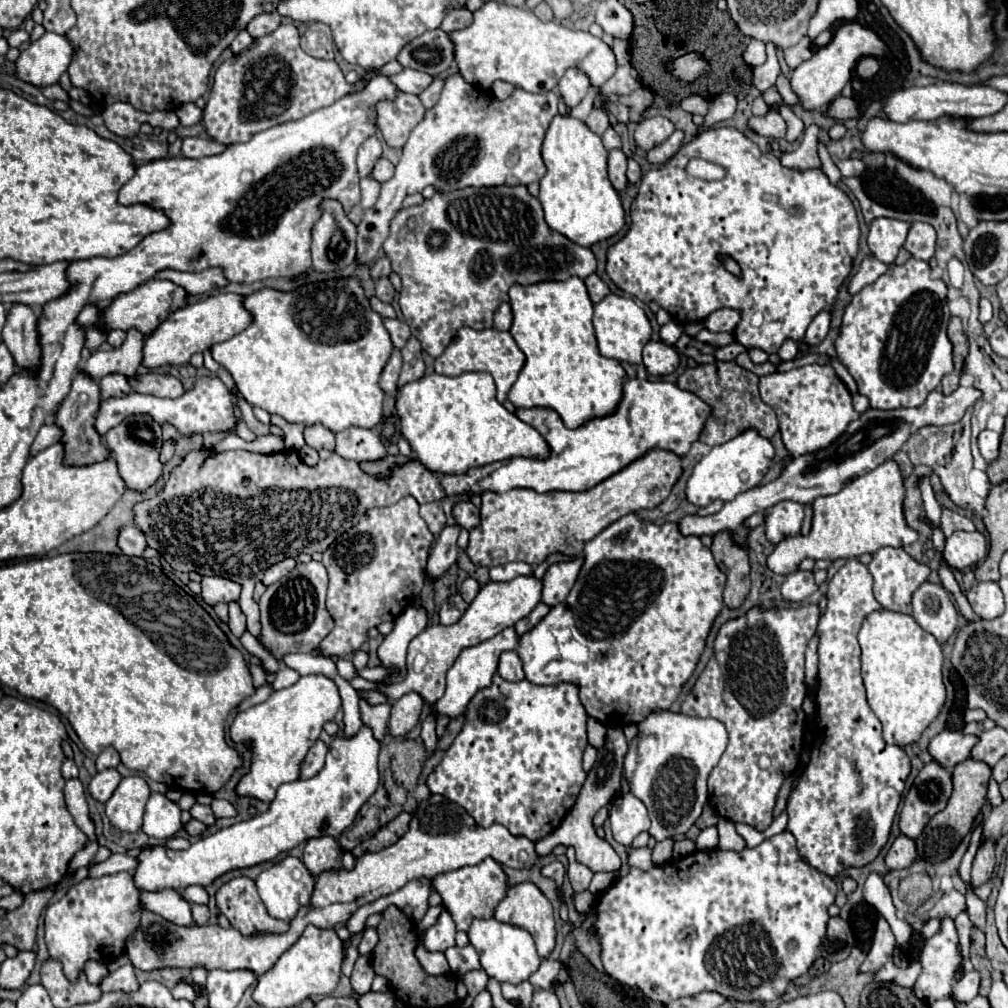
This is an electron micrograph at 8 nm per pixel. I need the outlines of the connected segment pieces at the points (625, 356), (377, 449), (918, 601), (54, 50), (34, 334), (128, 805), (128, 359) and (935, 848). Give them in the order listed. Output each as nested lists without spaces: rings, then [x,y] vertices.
[[[614,293],[606,295],[600,303],[594,305],[594,331],[600,353],[604,357],[628,363],[642,363],[642,349],[652,335],[652,327],[644,309],[638,307],[632,297],[622,297]]]
[[[350,427],[346,431],[336,433],[336,453],[344,459],[352,461],[378,461],[386,457],[386,447],[380,437],[370,429]]]
[[[922,583],[912,597],[916,623],[936,637],[938,643],[946,643],[958,625],[958,611],[950,601],[944,587],[934,583]]]
[[[44,33],[16,59],[16,77],[36,87],[54,85],[68,69],[70,59],[72,45],[64,35]]]
[[[12,305],[2,341],[12,353],[18,371],[38,373],[40,367],[40,339],[38,339],[38,319],[28,305]]]
[[[124,777],[114,795],[106,801],[106,815],[110,823],[120,831],[138,831],[142,827],[148,797],[150,789],[142,777]]]
[[[136,329],[128,331],[128,337],[120,349],[112,351],[94,351],[88,361],[82,367],[82,373],[86,373],[90,379],[98,381],[110,373],[120,373],[120,375],[134,375],[140,361],[142,361],[142,333]]]
[[[966,759],[966,761],[962,761],[960,765],[954,767],[954,771],[952,771],[954,793],[952,793],[946,809],[940,811],[938,815],[934,815],[930,819],[930,823],[926,825],[924,833],[916,839],[918,855],[924,861],[928,861],[928,863],[940,863],[940,861],[948,859],[952,855],[952,851],[962,843],[962,839],[972,829],[972,823],[974,823],[976,815],[980,813],[982,805],[986,803],[986,793],[988,793],[988,781],[990,781],[990,777],[992,777],[992,769],[986,763],[982,763],[982,761]]]

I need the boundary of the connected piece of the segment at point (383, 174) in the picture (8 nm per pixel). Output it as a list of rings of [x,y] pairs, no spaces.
[[[380,159],[380,161],[374,165],[372,177],[374,177],[378,183],[388,181],[392,175],[394,175],[394,165],[392,165],[388,159]]]

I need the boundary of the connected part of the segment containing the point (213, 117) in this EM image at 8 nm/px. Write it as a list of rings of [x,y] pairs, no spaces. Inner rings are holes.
[[[292,23],[280,25],[274,33],[264,35],[262,39],[254,39],[254,43],[246,51],[232,55],[230,59],[220,63],[210,89],[210,99],[204,107],[202,123],[206,127],[206,133],[216,143],[242,143],[272,125],[302,119],[304,115],[332,105],[336,99],[352,91],[358,91],[360,81],[362,85],[366,85],[368,77],[372,77],[374,71],[382,75],[392,75],[390,79],[398,85],[400,91],[414,95],[420,95],[434,81],[432,75],[426,75],[422,71],[402,69],[404,67],[398,61],[390,61],[380,69],[366,69],[364,77],[360,77],[356,83],[348,83],[336,61],[316,59],[302,51],[300,33]]]

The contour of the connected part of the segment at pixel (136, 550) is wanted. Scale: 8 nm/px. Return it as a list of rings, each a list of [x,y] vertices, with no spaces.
[[[126,525],[120,529],[120,537],[118,537],[118,547],[124,551],[124,555],[136,555],[142,557],[146,545],[146,537],[142,535],[142,531],[138,527]]]

